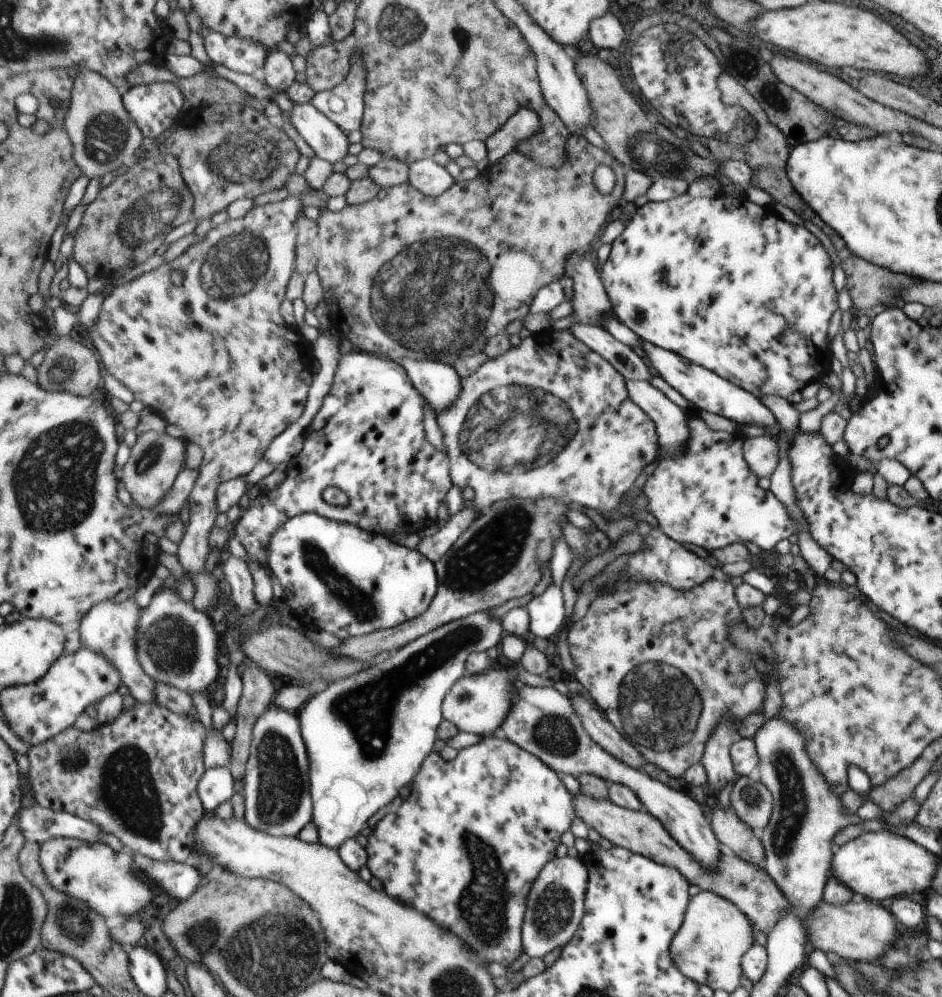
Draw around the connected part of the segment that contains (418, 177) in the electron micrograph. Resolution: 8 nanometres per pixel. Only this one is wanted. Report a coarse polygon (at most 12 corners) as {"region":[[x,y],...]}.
{"region":[[432,159],[410,164],[409,182],[438,197],[453,184],[449,170]]}

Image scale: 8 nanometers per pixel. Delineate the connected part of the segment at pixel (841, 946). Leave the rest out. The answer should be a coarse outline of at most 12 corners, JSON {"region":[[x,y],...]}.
{"region":[[869,900],[806,916],[813,949],[853,963],[883,958],[893,916]]}

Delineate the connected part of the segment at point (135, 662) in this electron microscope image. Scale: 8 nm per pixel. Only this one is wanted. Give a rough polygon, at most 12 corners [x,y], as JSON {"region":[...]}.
{"region":[[95,604],[80,622],[82,646],[103,653],[136,701],[160,704],[138,659],[142,608]]}

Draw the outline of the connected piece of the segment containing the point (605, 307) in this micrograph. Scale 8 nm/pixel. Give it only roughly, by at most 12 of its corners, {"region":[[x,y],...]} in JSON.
{"region":[[571,253],[564,275],[573,281],[571,312],[553,331],[573,323],[600,326],[612,303],[591,260]]}

